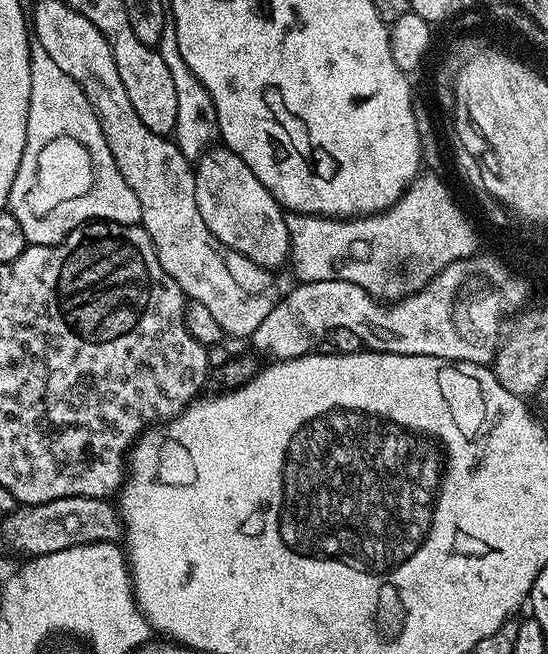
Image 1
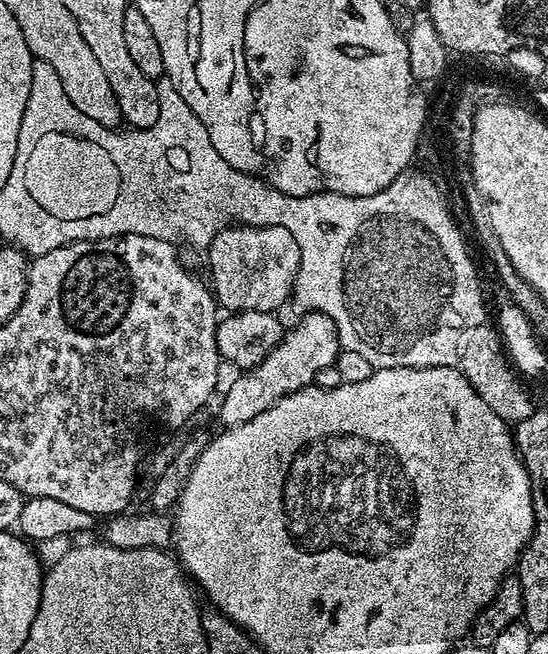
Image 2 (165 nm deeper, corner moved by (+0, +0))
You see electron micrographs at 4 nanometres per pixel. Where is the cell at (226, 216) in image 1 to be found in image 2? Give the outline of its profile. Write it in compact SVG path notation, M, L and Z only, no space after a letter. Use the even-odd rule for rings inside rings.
M237 223L235 226L226 226L207 245L208 262L212 266L212 280L210 287L214 293L214 299L221 309L229 313L249 312L276 312L288 300L292 287L298 284L300 275L300 251L298 242L290 230L282 226L262 226L257 228L254 224Z

